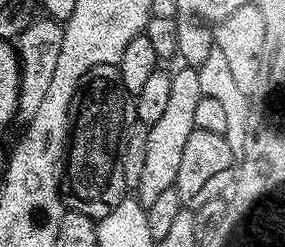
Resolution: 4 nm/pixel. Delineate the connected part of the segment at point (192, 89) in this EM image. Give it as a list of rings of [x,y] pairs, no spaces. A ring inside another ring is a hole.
[[[182,67],[171,73],[171,88],[165,112],[157,123],[149,126],[145,143],[145,167],[141,171],[141,183],[137,190],[137,200],[148,207],[165,191],[175,188],[177,170],[181,167],[181,155],[185,143],[195,130],[197,103],[203,96],[198,78],[198,68]]]

